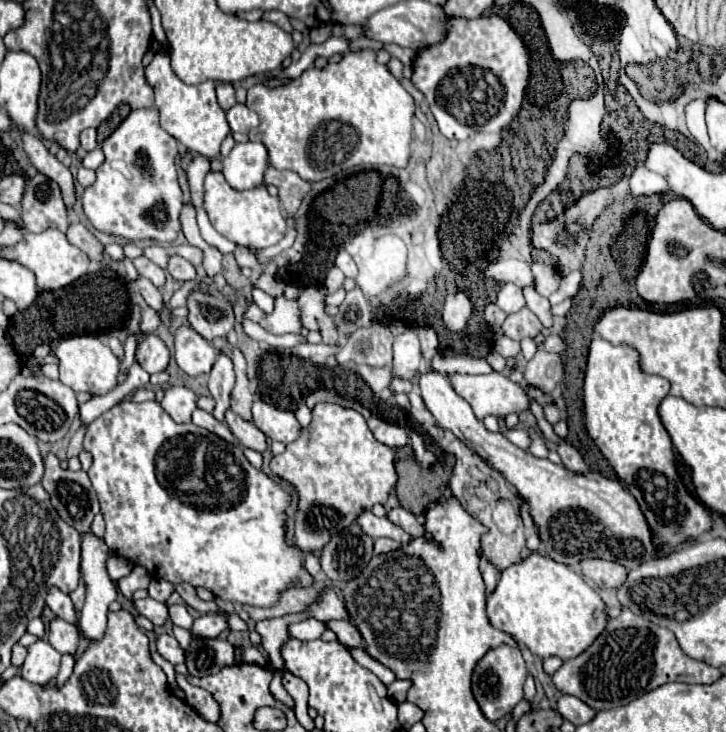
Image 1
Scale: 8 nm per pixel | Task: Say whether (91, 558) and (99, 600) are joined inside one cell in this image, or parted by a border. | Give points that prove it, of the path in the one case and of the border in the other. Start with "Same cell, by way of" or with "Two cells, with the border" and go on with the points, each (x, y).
Same cell, by way of (95, 579)

